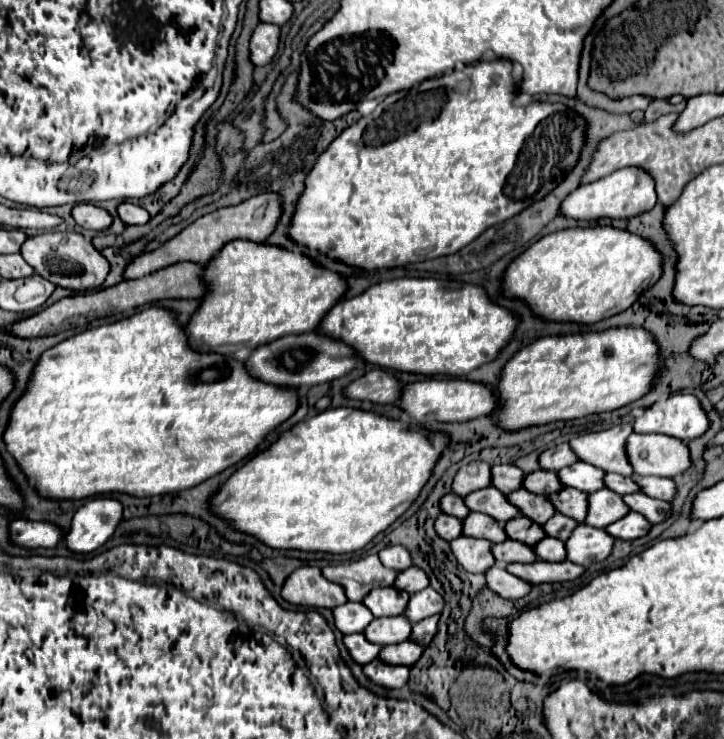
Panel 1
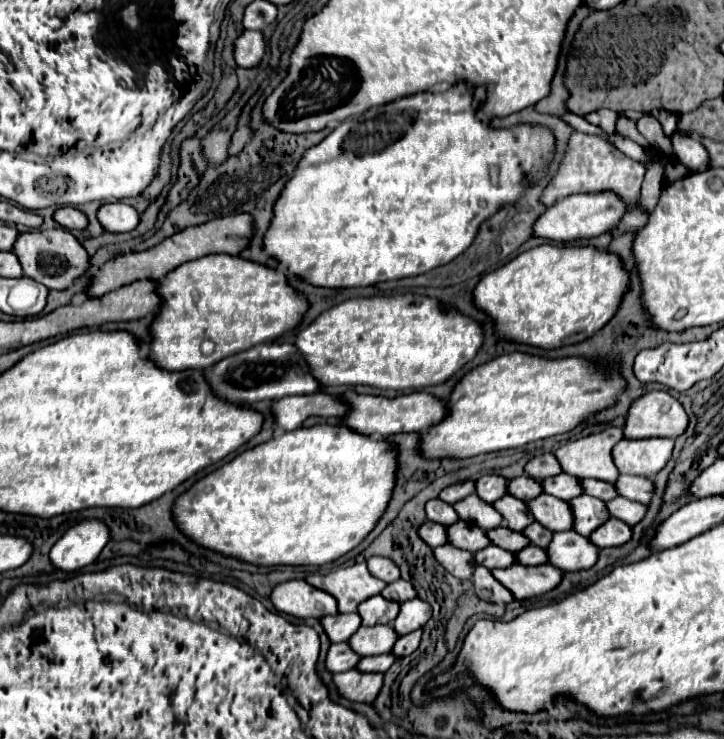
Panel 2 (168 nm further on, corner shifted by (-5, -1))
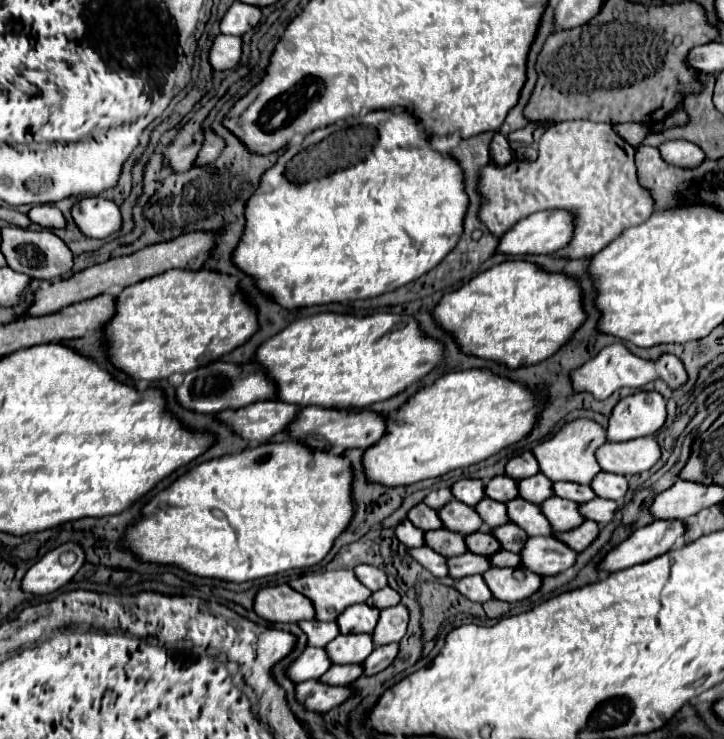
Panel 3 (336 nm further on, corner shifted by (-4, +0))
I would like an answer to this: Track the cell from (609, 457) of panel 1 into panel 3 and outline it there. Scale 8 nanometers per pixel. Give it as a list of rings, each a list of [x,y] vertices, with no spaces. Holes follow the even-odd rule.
[[[577,418],[573,422],[567,422],[561,430],[557,430],[549,440],[543,444],[537,444],[531,452],[539,460],[539,472],[545,474],[549,480],[559,482],[577,482],[577,484],[589,484],[591,478],[601,472],[597,460],[595,460],[595,450],[605,442],[605,428],[601,428],[597,422],[587,420],[587,418]]]

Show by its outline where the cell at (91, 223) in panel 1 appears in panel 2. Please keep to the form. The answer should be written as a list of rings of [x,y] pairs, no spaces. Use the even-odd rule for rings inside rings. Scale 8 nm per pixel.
[[[60,207],[54,213],[54,219],[66,229],[86,229],[88,227],[88,217],[74,207]]]

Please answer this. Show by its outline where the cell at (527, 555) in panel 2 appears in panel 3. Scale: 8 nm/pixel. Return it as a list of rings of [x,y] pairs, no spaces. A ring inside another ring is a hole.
[[[499,550],[491,556],[491,566],[495,566],[495,568],[517,568],[519,564],[521,564],[519,554],[513,554],[507,550]]]

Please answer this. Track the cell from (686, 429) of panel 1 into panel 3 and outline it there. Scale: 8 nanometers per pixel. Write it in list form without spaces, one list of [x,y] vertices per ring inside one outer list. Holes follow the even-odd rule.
[[[637,392],[617,402],[607,426],[609,442],[655,434],[665,424],[665,398],[659,392]]]

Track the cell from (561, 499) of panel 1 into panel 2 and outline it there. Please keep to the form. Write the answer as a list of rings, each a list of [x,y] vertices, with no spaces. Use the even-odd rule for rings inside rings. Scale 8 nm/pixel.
[[[548,493],[538,495],[536,499],[528,501],[530,513],[538,523],[552,531],[568,531],[572,529],[572,507],[568,501],[560,501]]]

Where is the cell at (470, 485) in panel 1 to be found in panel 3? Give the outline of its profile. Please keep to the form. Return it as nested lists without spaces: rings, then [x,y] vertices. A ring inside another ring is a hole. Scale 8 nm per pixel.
[[[449,488],[433,490],[433,492],[429,492],[429,494],[423,498],[423,502],[425,502],[429,508],[433,508],[433,510],[439,510],[441,506],[445,506],[445,504],[451,502],[451,500],[453,500],[453,494],[451,494]]]

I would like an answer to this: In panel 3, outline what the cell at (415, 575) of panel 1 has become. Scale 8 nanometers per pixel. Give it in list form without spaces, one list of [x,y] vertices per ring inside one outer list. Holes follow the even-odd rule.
[[[389,586],[373,592],[373,594],[369,596],[369,600],[367,600],[367,606],[379,608],[379,610],[389,608],[389,606],[395,606],[395,604],[399,604],[399,594],[397,594],[393,588],[389,588]]]

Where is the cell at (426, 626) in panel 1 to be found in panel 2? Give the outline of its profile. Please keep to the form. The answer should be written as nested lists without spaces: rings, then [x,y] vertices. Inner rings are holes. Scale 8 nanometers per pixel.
[[[420,629],[420,631],[412,631],[412,633],[408,633],[408,635],[402,635],[402,637],[396,641],[392,653],[398,655],[398,657],[412,655],[412,653],[416,651],[416,647],[420,645],[420,637],[422,637],[422,629]]]

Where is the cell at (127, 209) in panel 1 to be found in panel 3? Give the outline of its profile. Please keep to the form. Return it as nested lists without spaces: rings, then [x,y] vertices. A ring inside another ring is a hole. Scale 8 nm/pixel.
[[[87,196],[71,208],[75,226],[87,238],[107,238],[121,228],[119,206],[101,196]]]

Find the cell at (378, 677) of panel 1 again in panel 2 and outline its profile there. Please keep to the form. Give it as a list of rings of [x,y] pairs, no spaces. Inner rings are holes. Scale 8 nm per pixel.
[[[358,669],[336,673],[334,683],[338,691],[350,701],[374,703],[384,685],[384,673],[360,673]]]

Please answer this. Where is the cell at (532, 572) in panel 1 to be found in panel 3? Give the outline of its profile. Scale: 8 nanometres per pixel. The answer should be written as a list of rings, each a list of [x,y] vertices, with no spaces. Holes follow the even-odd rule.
[[[489,568],[483,572],[483,580],[493,592],[493,598],[503,602],[519,602],[529,598],[541,588],[541,576],[535,576],[527,568]]]

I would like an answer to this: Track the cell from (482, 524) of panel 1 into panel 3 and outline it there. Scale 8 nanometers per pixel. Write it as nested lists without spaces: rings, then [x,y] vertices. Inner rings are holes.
[[[445,528],[425,532],[423,538],[425,538],[425,546],[429,546],[431,550],[439,552],[439,554],[445,556],[445,558],[459,556],[459,554],[467,552],[467,546],[465,546],[463,536],[457,534],[457,532],[449,532],[449,530],[445,530]]]

